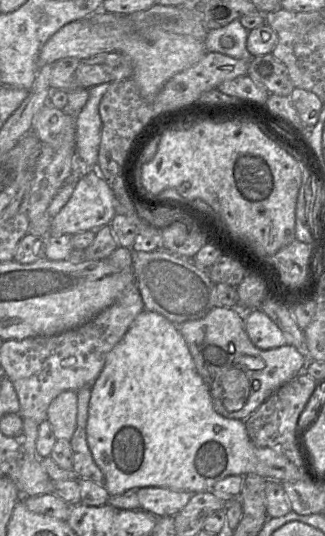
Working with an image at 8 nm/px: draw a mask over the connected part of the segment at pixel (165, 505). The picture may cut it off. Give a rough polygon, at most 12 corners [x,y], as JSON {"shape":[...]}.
{"shape":[[165,487],[137,489],[141,510],[174,517],[191,493]]}

